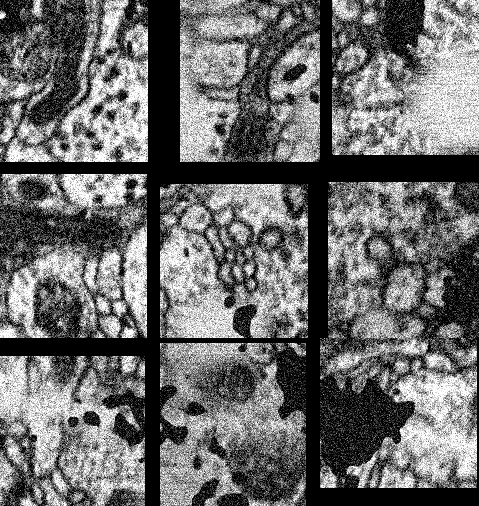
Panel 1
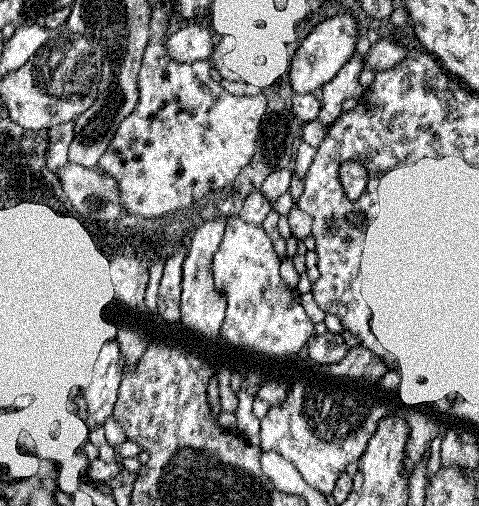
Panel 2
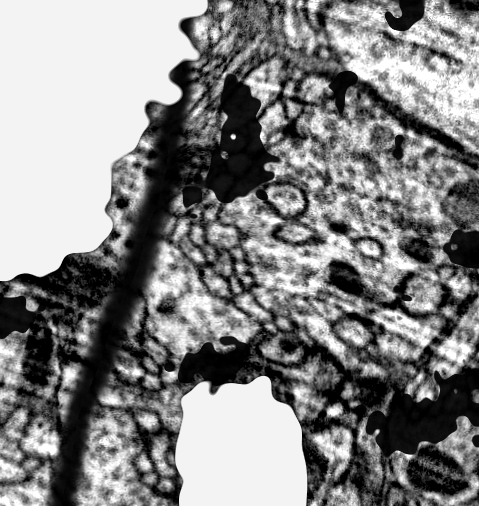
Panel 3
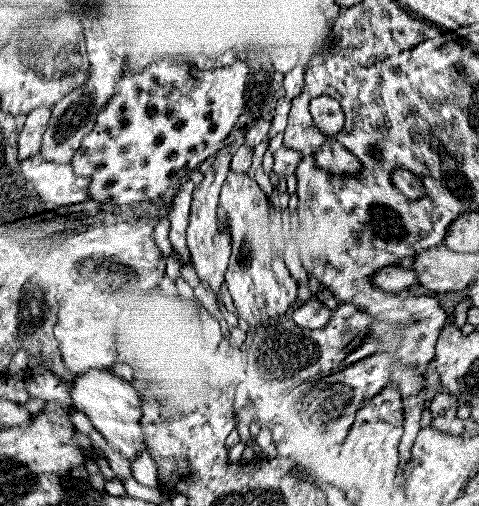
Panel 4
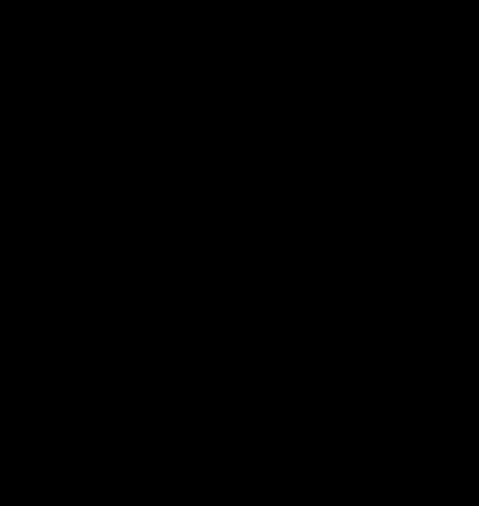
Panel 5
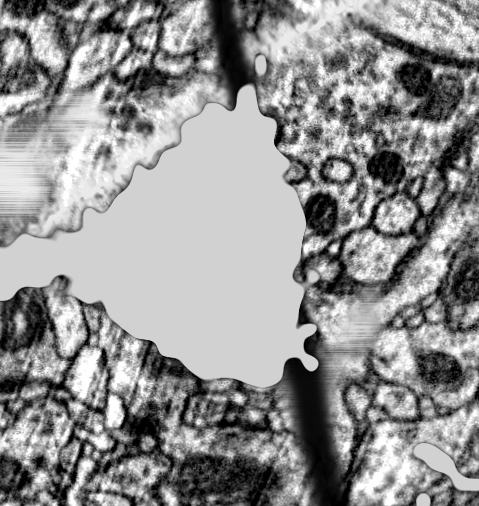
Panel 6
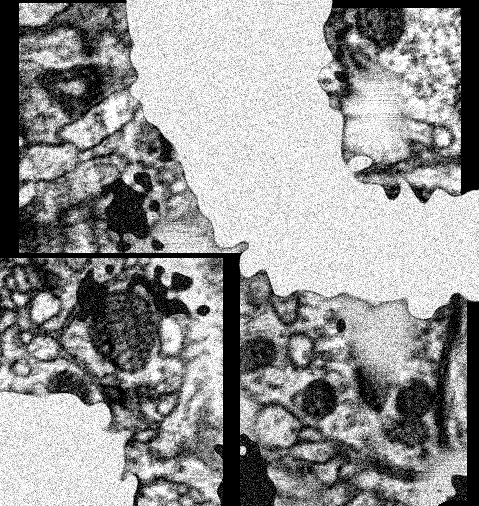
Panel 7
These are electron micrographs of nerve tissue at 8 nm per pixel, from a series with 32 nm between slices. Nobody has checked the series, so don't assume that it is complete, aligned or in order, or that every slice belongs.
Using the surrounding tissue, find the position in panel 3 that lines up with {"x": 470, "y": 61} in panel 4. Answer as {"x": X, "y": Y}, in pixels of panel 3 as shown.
{"x": 459, "y": 165}

